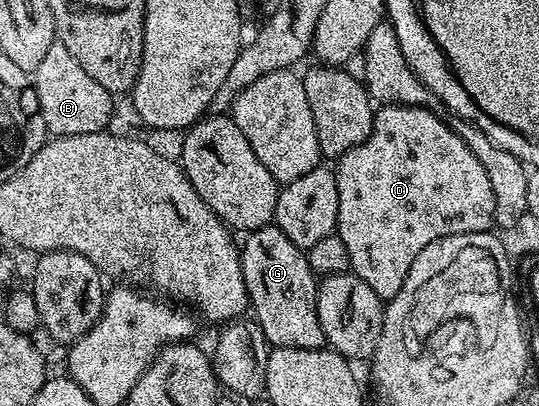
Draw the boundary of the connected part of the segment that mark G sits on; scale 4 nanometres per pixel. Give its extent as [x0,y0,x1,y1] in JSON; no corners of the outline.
[240,224,325,349]

